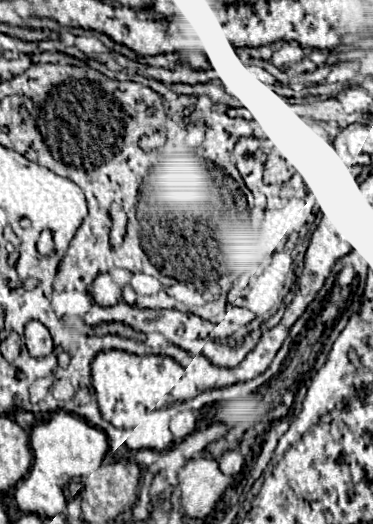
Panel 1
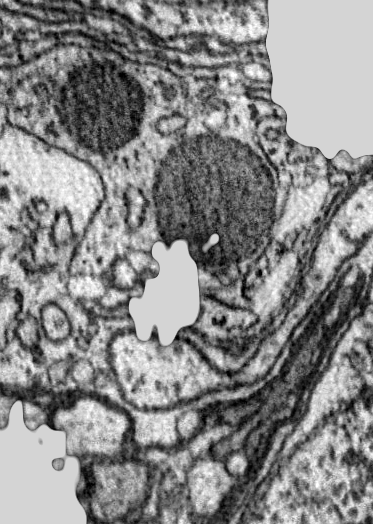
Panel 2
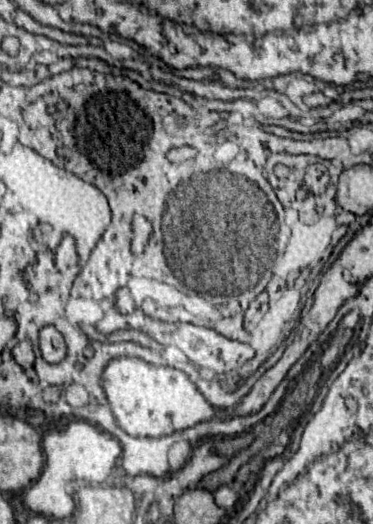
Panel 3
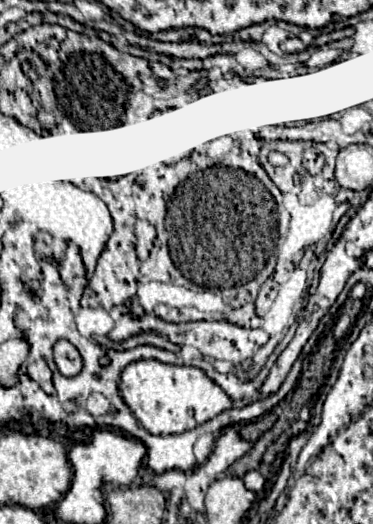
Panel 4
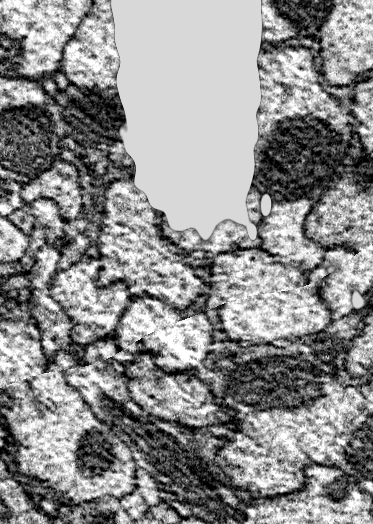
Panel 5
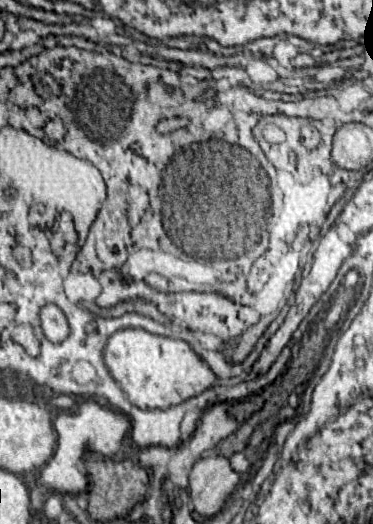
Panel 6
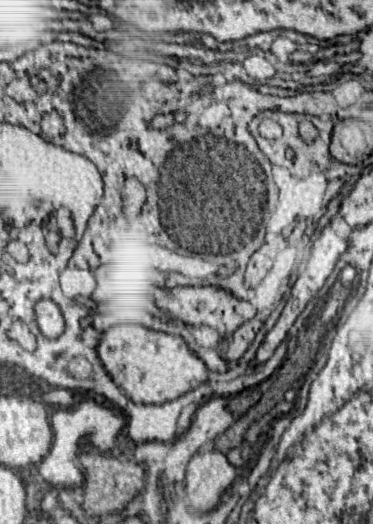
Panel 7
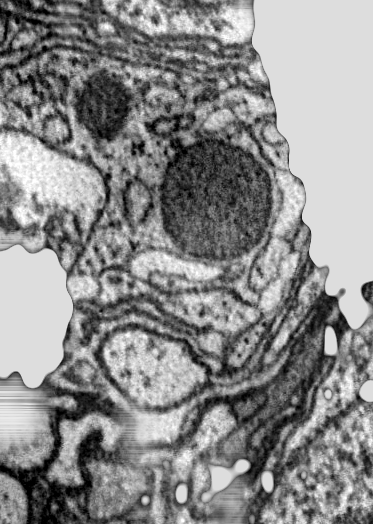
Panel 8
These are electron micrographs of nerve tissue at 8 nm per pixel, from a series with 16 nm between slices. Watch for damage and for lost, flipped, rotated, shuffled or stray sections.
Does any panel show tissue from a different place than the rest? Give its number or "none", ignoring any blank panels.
5

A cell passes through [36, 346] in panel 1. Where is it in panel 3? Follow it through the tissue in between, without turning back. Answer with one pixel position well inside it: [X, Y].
[53, 348]

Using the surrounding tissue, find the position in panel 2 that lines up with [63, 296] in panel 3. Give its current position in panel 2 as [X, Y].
[63, 274]

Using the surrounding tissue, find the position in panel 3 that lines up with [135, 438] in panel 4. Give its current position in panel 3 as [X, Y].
[111, 436]

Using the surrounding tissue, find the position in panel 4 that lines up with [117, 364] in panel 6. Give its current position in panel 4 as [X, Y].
[131, 394]

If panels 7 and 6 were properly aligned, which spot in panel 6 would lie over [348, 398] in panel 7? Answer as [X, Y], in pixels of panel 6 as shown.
[352, 402]

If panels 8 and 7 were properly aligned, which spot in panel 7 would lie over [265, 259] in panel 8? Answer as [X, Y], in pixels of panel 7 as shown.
[261, 254]

